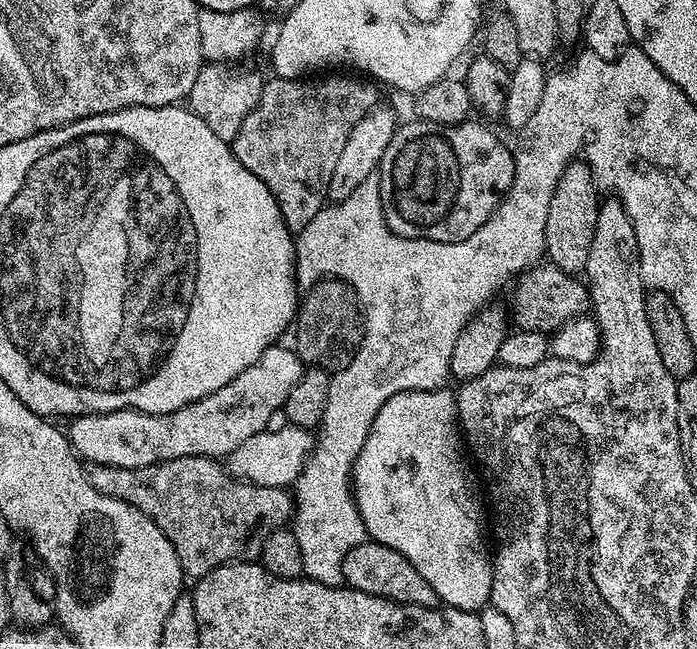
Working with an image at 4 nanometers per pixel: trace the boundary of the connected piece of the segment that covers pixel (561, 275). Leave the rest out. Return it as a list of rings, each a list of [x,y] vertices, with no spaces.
[[[541,262],[517,275],[510,296],[510,313],[513,325],[519,330],[551,333],[571,319],[577,311],[578,299],[585,297],[586,286],[579,277],[554,267],[550,262]]]

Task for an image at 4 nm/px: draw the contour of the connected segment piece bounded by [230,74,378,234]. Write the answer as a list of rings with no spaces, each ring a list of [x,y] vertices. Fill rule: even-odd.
[[[336,74],[299,80],[269,79],[254,110],[246,114],[246,122],[238,126],[238,134],[230,141],[231,150],[238,162],[242,162],[242,166],[246,166],[250,174],[266,182],[270,194],[274,194],[278,202],[286,226],[293,234],[303,232],[306,226],[310,226],[310,218],[314,218],[314,214],[318,214],[321,208],[325,207],[330,174],[334,174],[334,166],[338,166],[338,157],[346,147],[346,138],[350,138],[350,130],[354,130],[354,126],[362,122],[365,114],[378,104],[377,85],[371,79],[361,78],[356,74],[332,75]]]

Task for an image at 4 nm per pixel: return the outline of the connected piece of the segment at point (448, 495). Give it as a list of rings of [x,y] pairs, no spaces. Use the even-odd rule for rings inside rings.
[[[447,387],[427,388],[426,390],[410,390],[409,392],[395,392],[378,410],[374,422],[370,426],[370,434],[358,454],[358,458],[352,467],[352,497],[356,500],[358,510],[362,514],[362,522],[366,526],[369,537],[378,544],[390,546],[390,550],[398,550],[398,554],[405,556],[434,586],[434,594],[441,605],[466,610],[467,612],[479,613],[492,599],[492,561],[490,555],[490,544],[484,541],[486,536],[486,508],[482,503],[482,496],[476,493],[476,488],[472,485],[472,476],[468,473],[468,464],[464,461],[466,448],[462,443],[462,429],[460,421],[456,415],[456,398]]]

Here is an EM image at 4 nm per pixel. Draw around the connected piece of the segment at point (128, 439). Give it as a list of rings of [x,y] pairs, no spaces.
[[[291,347],[268,348],[238,378],[226,382],[214,394],[166,414],[149,412],[99,412],[77,416],[66,428],[68,443],[81,461],[108,466],[141,468],[174,458],[210,456],[226,458],[246,438],[265,431],[270,414],[284,407],[290,390],[304,372],[305,365]]]

